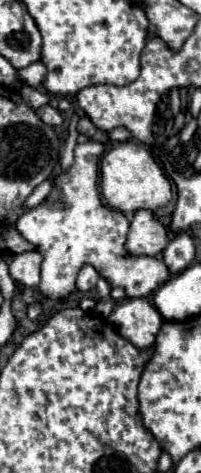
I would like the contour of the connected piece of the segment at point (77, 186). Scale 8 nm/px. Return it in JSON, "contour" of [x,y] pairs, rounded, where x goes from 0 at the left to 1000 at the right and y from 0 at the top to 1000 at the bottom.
{"contour":[[[433,298],[373,311],[363,349],[264,378],[244,416],[174,442],[124,446],[85,463],[85,488],[204,535],[204,594],[184,619],[244,632],[323,632],[373,611],[393,569],[443,556],[473,573],[542,594],[552,607],[612,607],[632,628],[731,628],[801,607],[841,586],[841,569],[811,552],[731,539],[652,539],[622,526],[642,467],[602,446],[572,446],[502,429],[483,408],[493,332],[512,307]]]}

